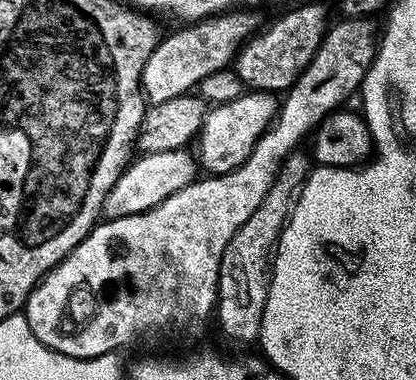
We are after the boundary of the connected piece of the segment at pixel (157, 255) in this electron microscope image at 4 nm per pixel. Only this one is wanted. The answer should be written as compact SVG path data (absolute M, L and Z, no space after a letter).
M342 18L338 23L331 25L327 29L326 34L322 37L320 48L316 50L316 56L312 58L308 64L308 68L304 70L302 75L295 80L294 85L285 91L284 97L281 99L278 108L278 117L275 118L270 129L265 130L260 136L260 140L256 144L256 148L252 148L252 152L248 156L248 160L244 160L244 164L240 164L240 168L236 168L227 174L215 174L213 176L202 176L197 180L190 182L184 188L180 188L180 192L172 192L172 196L168 196L160 204L156 204L156 208L145 210L139 214L129 214L128 216L120 216L109 220L102 220L95 225L90 231L90 235L85 238L78 247L76 247L69 256L64 259L60 265L54 270L49 270L46 277L38 283L37 288L28 296L24 307L24 313L28 324L32 328L34 335L42 341L45 346L52 348L56 352L60 352L64 356L72 356L73 358L95 358L101 354L112 354L121 351L121 346L130 346L133 342L141 340L145 334L178 334L181 330L190 330L193 326L198 326L206 317L213 315L216 310L218 301L218 273L220 272L220 260L224 256L224 248L228 248L228 240L232 240L232 236L236 236L236 228L240 228L240 224L244 224L244 220L248 220L248 216L252 216L252 212L256 212L256 208L260 208L260 200L264 200L264 196L268 196L268 188L272 188L272 180L276 180L276 172L280 172L280 168L284 164L284 160L288 160L288 156L295 153L299 149L298 146L302 141L309 139L317 130L319 124L334 113L335 110L345 107L350 97L357 95L362 88L362 81L368 72L368 68L374 62L374 57L378 51L380 41L379 35L374 34L373 21L370 18Z

